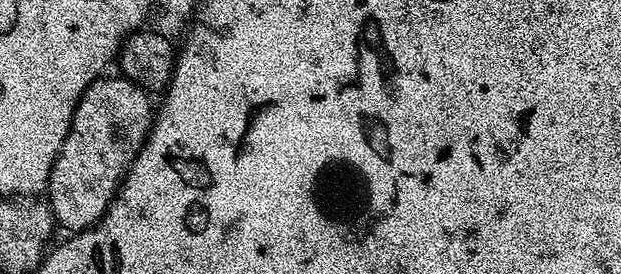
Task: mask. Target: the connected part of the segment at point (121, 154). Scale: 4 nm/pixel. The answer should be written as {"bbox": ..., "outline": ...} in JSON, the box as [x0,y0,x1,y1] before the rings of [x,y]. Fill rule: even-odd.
{"bbox":[47,76,155,232],"outline":[[[102,76],[89,85],[85,95],[79,100],[69,134],[51,172],[47,187],[47,201],[53,209],[58,227],[68,232],[80,232],[94,226],[107,212],[107,208],[117,197],[121,183],[129,172],[129,165],[137,158],[137,153],[149,136],[149,129],[155,119],[155,106],[149,103],[150,95],[142,86],[124,76],[109,78]]]}

